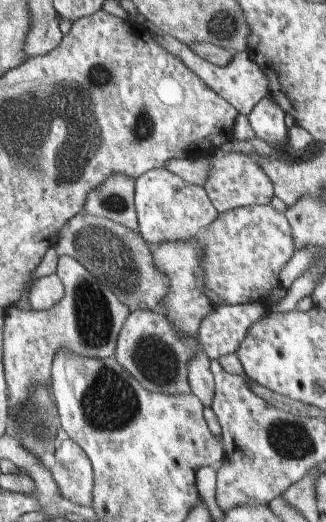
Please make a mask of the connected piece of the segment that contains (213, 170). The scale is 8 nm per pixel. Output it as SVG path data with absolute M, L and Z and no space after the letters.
M217 148L206 158L207 163L209 163L209 173L207 173L207 179L205 179L202 188L216 212L225 213L225 211L239 209L243 206L267 205L270 203L273 196L271 181L247 155L235 152L225 153Z

